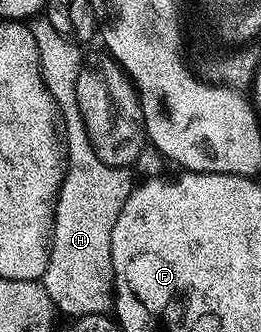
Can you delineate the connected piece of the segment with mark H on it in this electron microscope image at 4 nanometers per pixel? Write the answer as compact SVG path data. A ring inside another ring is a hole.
M46 17L32 18L29 26L33 33L33 41L37 41L39 72L45 81L45 89L49 89L49 93L55 99L67 145L67 169L63 172L63 184L59 186L59 198L53 203L53 230L49 236L49 254L45 259L47 268L43 271L41 282L45 293L49 293L51 304L55 306L60 316L107 315L115 301L111 234L113 225L117 225L117 217L121 217L121 209L125 209L125 201L132 193L133 171L130 166L114 167L99 161L86 135L85 121L77 103L77 77L85 58L84 52L79 52L82 51L80 44L57 33L57 29L53 29L53 25Z

